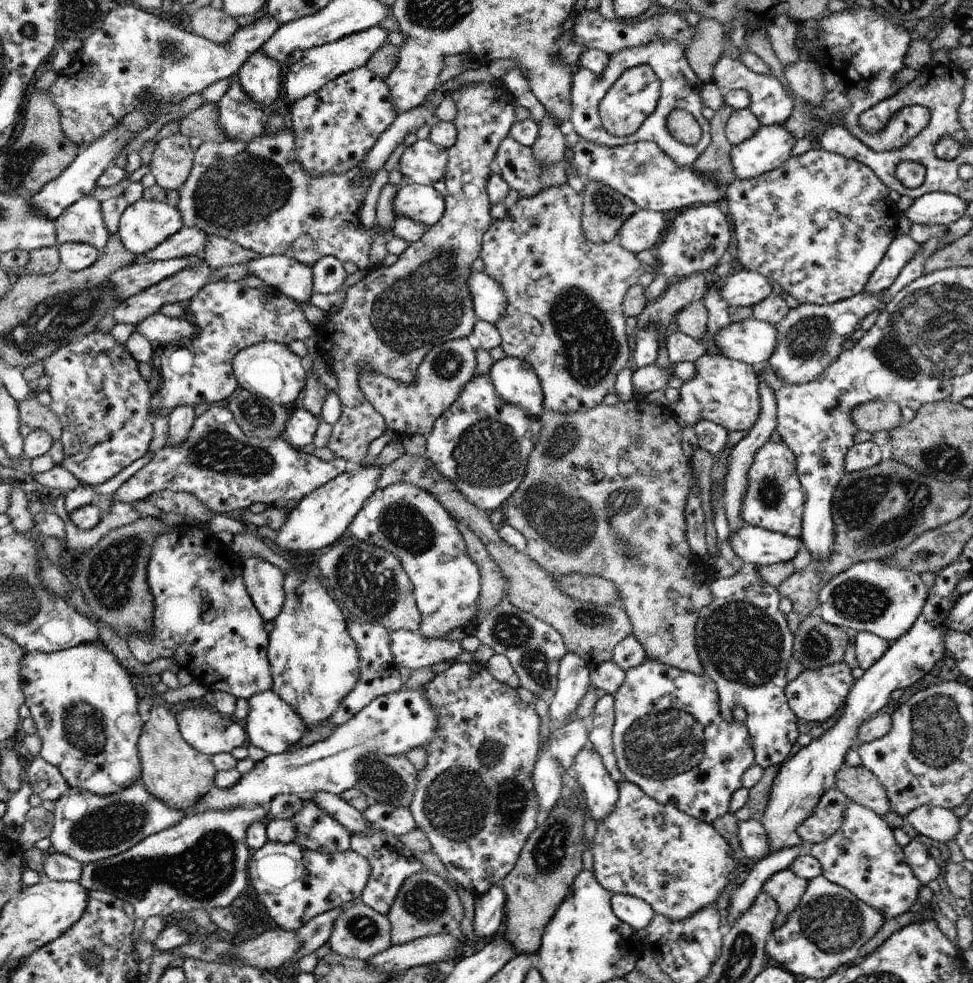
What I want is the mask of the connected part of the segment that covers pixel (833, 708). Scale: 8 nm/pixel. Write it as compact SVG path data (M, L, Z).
M842 661L832 666L824 666L820 670L804 669L796 679L786 685L785 694L790 708L801 722L828 725L844 708L846 696L854 683L852 670L846 662Z

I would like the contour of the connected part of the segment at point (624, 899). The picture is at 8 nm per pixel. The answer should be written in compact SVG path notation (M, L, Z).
M613 894L611 907L614 914L634 930L645 929L654 918L654 910L644 900L628 894Z

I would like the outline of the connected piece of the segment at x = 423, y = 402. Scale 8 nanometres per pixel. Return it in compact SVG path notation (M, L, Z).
M464 336L433 346L418 365L412 384L400 384L384 374L362 366L356 387L361 397L380 412L388 429L405 437L414 434L427 436L436 419L444 414L444 410L448 410L448 406L452 406L464 386L475 376L476 355L468 337Z

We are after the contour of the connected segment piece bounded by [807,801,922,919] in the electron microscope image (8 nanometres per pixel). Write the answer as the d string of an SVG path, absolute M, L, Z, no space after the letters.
M854 801L846 806L842 818L844 822L838 832L828 840L807 848L820 862L822 876L846 888L874 910L882 912L886 919L896 918L922 906L918 898L922 884L906 862L903 848L894 841L893 829L884 818Z

